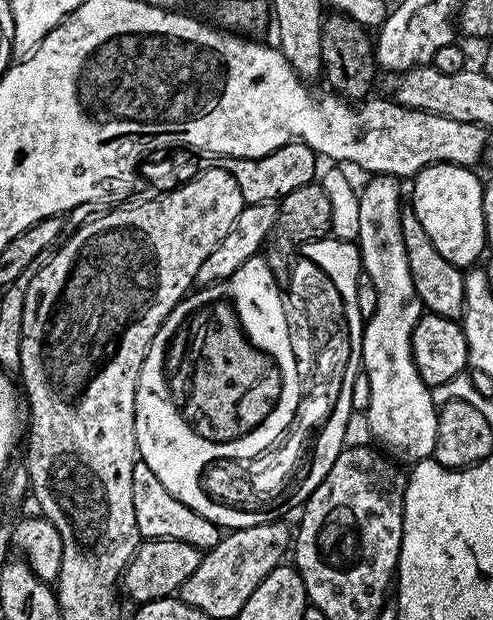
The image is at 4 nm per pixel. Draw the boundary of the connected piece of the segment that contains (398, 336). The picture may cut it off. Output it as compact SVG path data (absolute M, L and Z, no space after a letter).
M380 174L367 179L370 180L367 181L366 188L358 191L360 229L356 240L361 270L372 281L372 285L376 285L376 309L372 317L365 320L362 328L361 370L372 385L372 397L365 413L368 417L368 425L374 434L373 442L383 443L383 445L378 445L385 448L395 460L403 464L407 463L406 465L413 465L420 459L433 456L438 424L435 396L420 377L412 357L412 333L416 329L416 321L424 313L424 308L416 293L416 285L412 285L412 273L408 273L408 253L404 249L404 233L402 232L404 200L402 200L402 191L398 188L401 187L399 180L393 175Z

